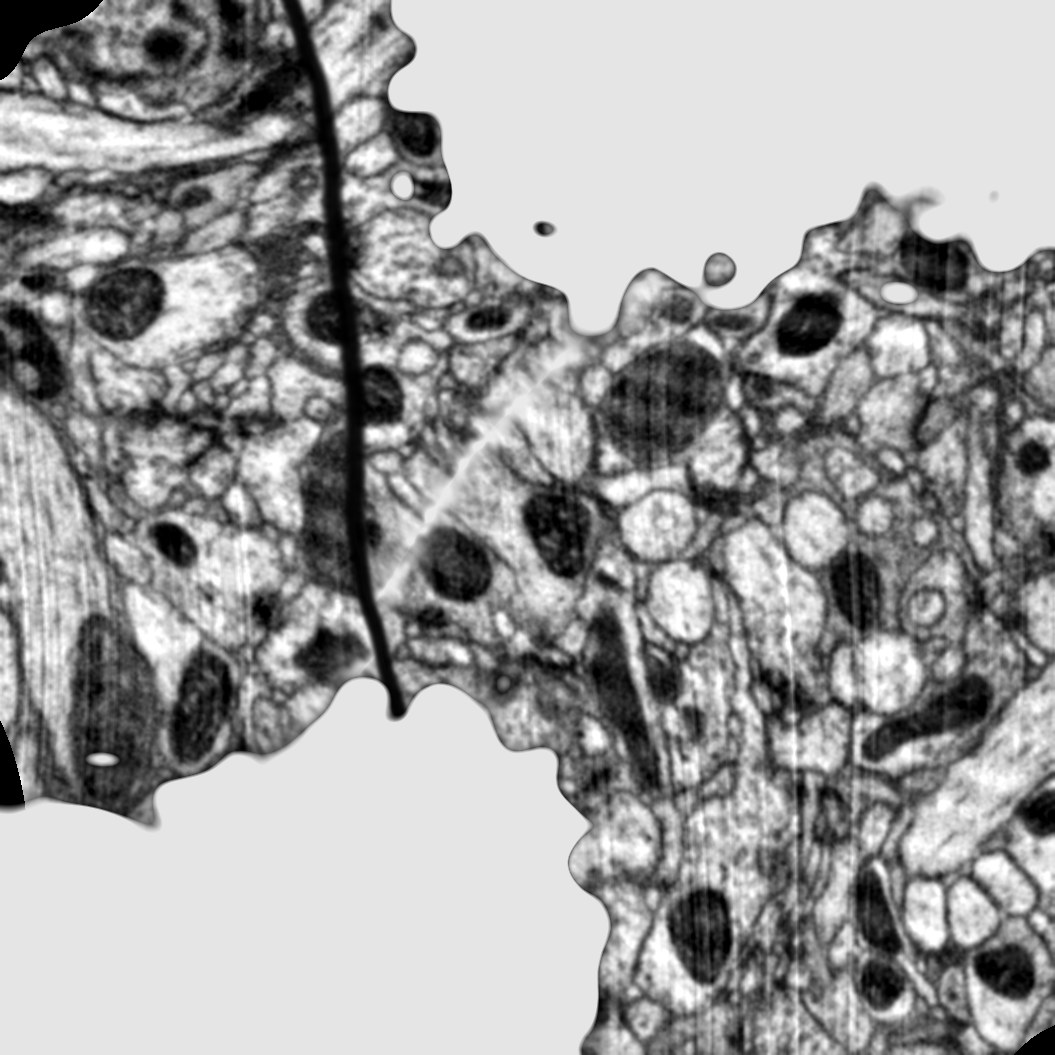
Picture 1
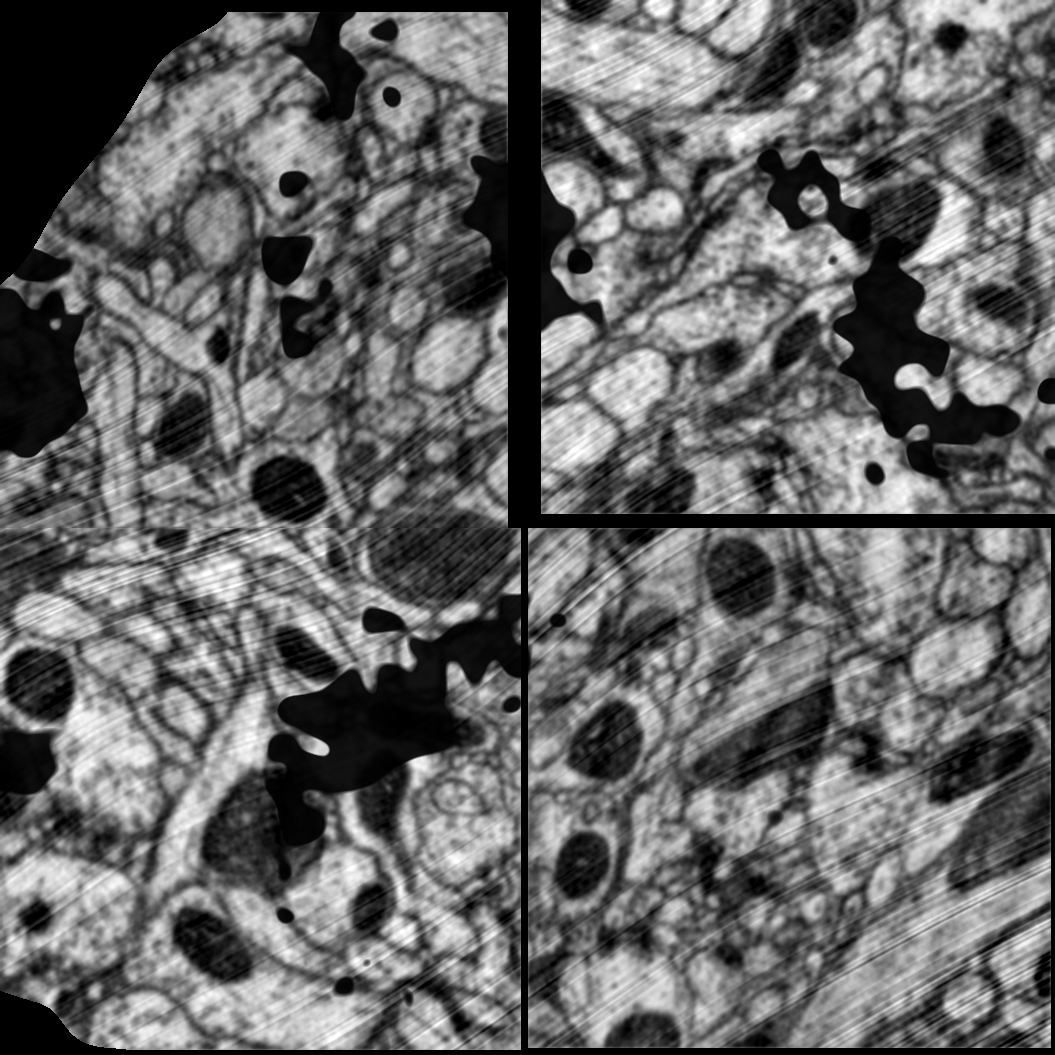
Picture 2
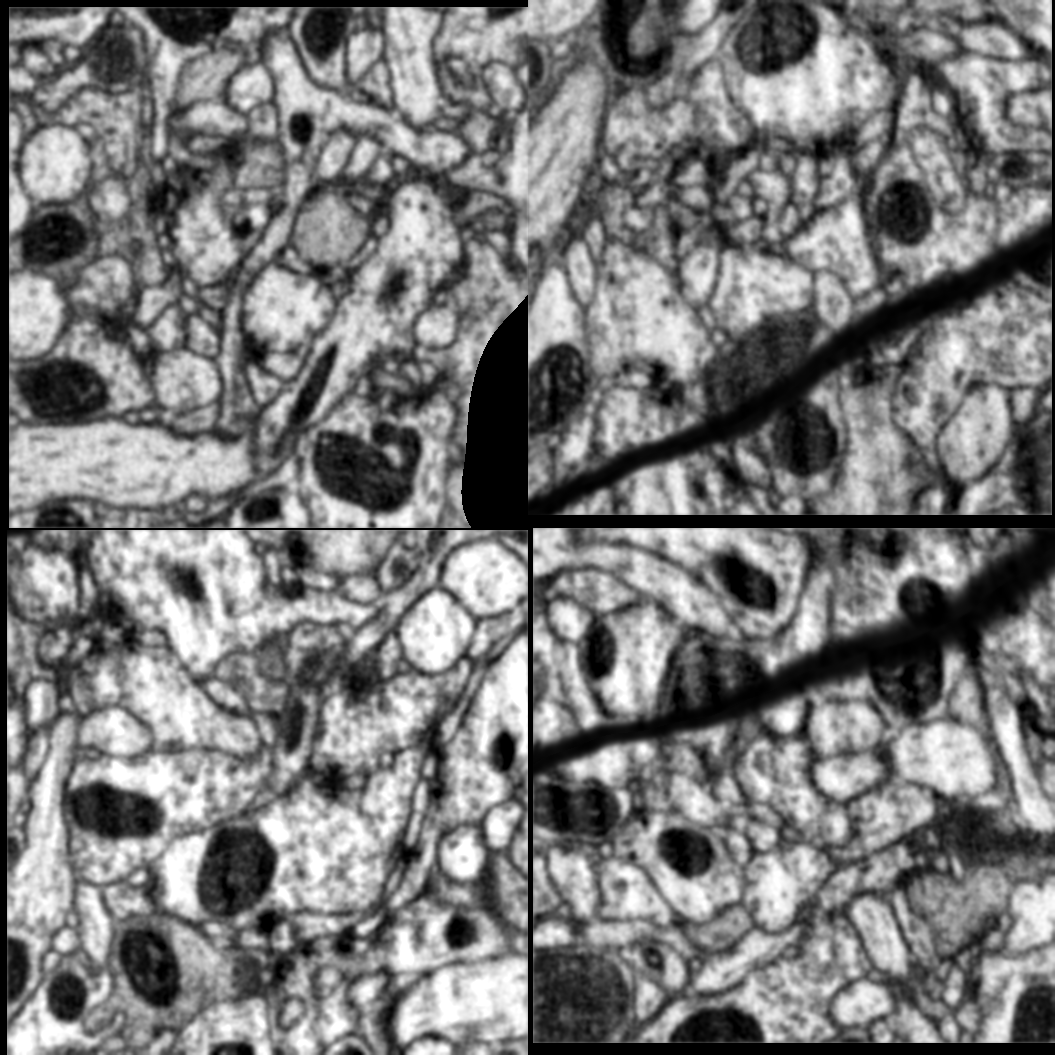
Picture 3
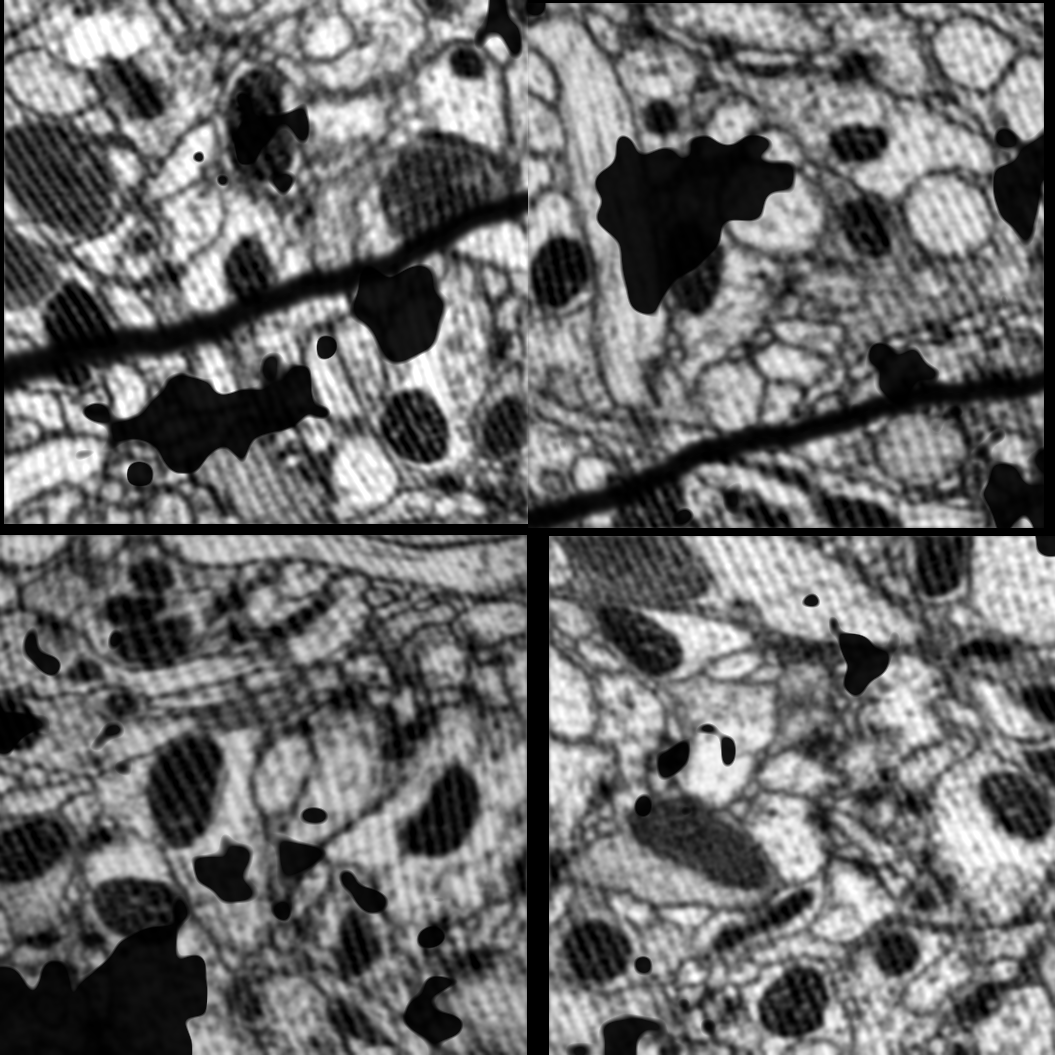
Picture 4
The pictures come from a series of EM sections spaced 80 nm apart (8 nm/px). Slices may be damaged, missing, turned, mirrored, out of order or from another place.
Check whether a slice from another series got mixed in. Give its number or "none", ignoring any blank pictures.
none

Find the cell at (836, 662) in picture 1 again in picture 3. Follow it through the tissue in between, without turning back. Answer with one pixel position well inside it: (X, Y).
(500, 823)

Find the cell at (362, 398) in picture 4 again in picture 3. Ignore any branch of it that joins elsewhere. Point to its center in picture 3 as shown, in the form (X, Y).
(837, 727)

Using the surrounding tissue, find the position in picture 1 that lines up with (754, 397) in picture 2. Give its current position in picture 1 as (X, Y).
(610, 680)

